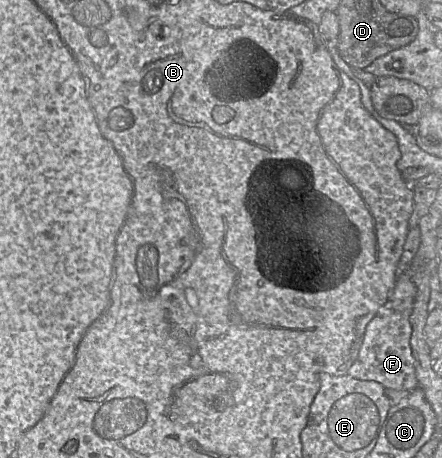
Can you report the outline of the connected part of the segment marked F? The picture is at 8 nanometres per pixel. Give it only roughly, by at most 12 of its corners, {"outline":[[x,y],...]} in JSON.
{"outline":[[397,277],[348,376],[419,386],[410,343],[417,286]]}

